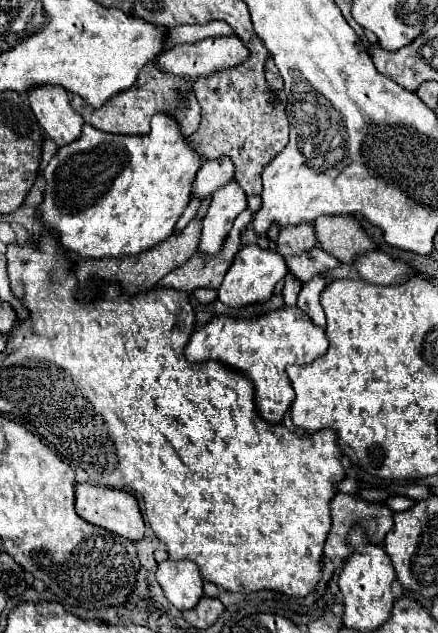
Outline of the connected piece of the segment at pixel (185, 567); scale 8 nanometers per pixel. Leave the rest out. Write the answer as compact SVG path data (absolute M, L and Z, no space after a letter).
M167 559L159 563L157 581L161 583L167 599L181 611L193 609L203 597L203 579L193 561Z

